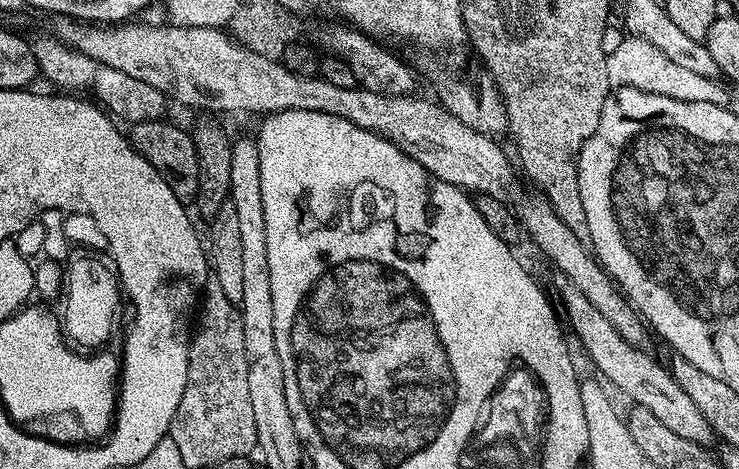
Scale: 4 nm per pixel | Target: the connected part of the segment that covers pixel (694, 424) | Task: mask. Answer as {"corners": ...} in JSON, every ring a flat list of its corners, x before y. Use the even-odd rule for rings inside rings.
{"corners":[[564,286,560,296,564,299,563,315,566,320,568,315,573,334,580,339,580,344,584,347,585,354,592,359,593,366,601,372,599,375,613,389,616,387,618,391,625,392,633,400,631,403,635,407,650,410,650,414,654,414,654,418,658,418,658,422,663,422,669,430,674,430,674,434,690,438,690,442,695,444,711,445,714,431,710,422,706,420,702,410,694,406,694,401,686,394,686,390,678,386,678,382,665,365,663,368,654,357,647,356,644,348,636,348,626,342,626,338,618,334,618,330,586,300,586,294,582,294,582,290]]}

